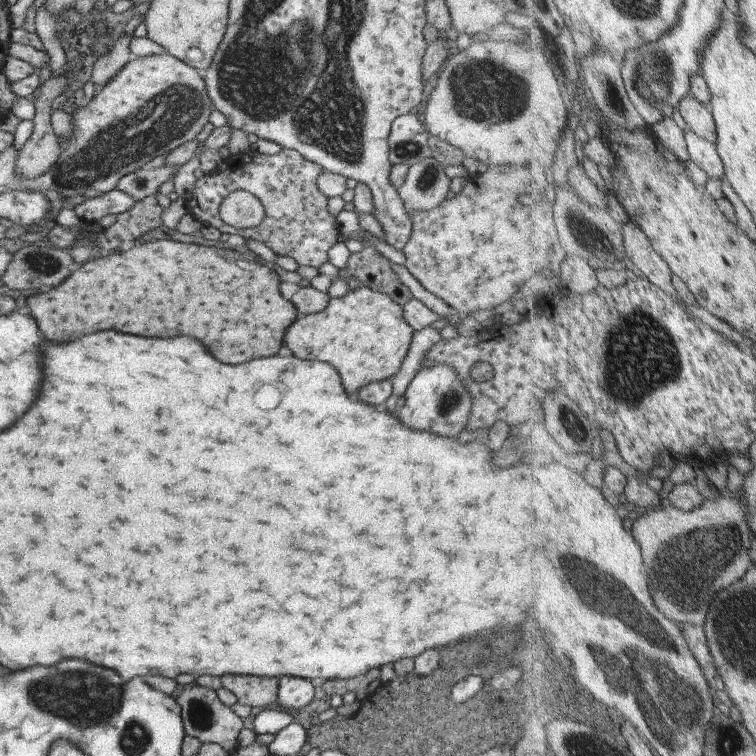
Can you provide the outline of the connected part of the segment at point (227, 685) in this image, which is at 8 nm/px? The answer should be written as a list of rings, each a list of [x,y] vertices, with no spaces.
[[[221,676],[221,687],[229,690],[236,702],[250,708],[265,708],[276,701],[277,680],[275,678],[257,678],[257,676]]]

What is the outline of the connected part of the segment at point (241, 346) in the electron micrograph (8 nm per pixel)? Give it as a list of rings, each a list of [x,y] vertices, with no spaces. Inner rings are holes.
[[[172,239],[141,243],[141,246],[135,245],[131,250],[127,250],[125,254],[113,254],[113,256],[109,256],[105,260],[101,260],[101,258],[91,260],[91,262],[83,264],[79,270],[75,270],[63,284],[59,284],[59,288],[53,287],[45,294],[35,294],[31,298],[27,298],[26,302],[31,314],[37,320],[39,332],[43,332],[47,340],[69,340],[69,338],[75,338],[75,336],[87,334],[87,332],[109,330],[111,326],[117,332],[129,332],[129,334],[141,334],[141,336],[181,336],[183,334],[183,336],[189,336],[189,338],[197,338],[217,360],[223,360],[227,364],[239,364],[239,362],[253,360],[253,358],[265,358],[265,356],[277,354],[277,350],[281,346],[283,332],[297,320],[298,316],[298,310],[291,304],[291,301],[285,300],[279,294],[279,278],[277,278],[277,274],[273,270],[269,270],[265,264],[259,264],[259,262],[255,262],[251,258],[245,258],[243,254],[239,254],[235,250],[223,250],[223,248],[215,248],[215,246],[181,244],[181,242],[173,242]]]

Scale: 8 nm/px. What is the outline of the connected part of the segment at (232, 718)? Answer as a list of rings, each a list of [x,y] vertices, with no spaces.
[[[187,684],[179,690],[175,702],[180,706],[180,719],[185,735],[197,738],[201,743],[215,743],[227,753],[239,749],[237,734],[243,724],[228,706],[221,704],[215,691],[197,684]]]

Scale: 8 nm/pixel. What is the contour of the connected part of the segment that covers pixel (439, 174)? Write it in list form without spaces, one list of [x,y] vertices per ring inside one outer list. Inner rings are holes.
[[[433,157],[426,158],[411,165],[405,175],[403,184],[397,189],[408,217],[413,211],[426,211],[438,205],[449,192],[449,180],[444,173],[444,166]]]

